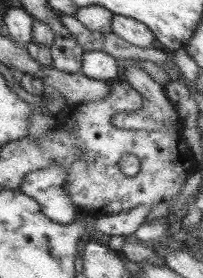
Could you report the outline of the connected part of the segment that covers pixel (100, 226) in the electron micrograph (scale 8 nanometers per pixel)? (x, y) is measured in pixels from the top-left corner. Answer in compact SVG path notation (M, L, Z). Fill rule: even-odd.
M138 206L126 212L97 217L94 221L94 228L109 236L122 235L132 238L136 229L143 225L145 217L152 208L152 206Z

